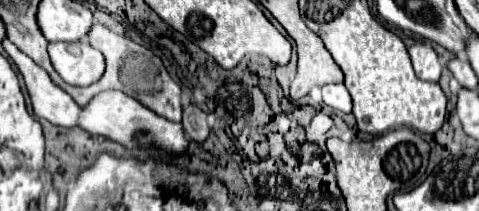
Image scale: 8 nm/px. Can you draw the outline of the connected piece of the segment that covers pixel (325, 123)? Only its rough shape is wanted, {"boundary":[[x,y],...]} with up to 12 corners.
{"boundary":[[317,113],[306,129],[306,140],[316,142],[333,126],[333,120]]}

